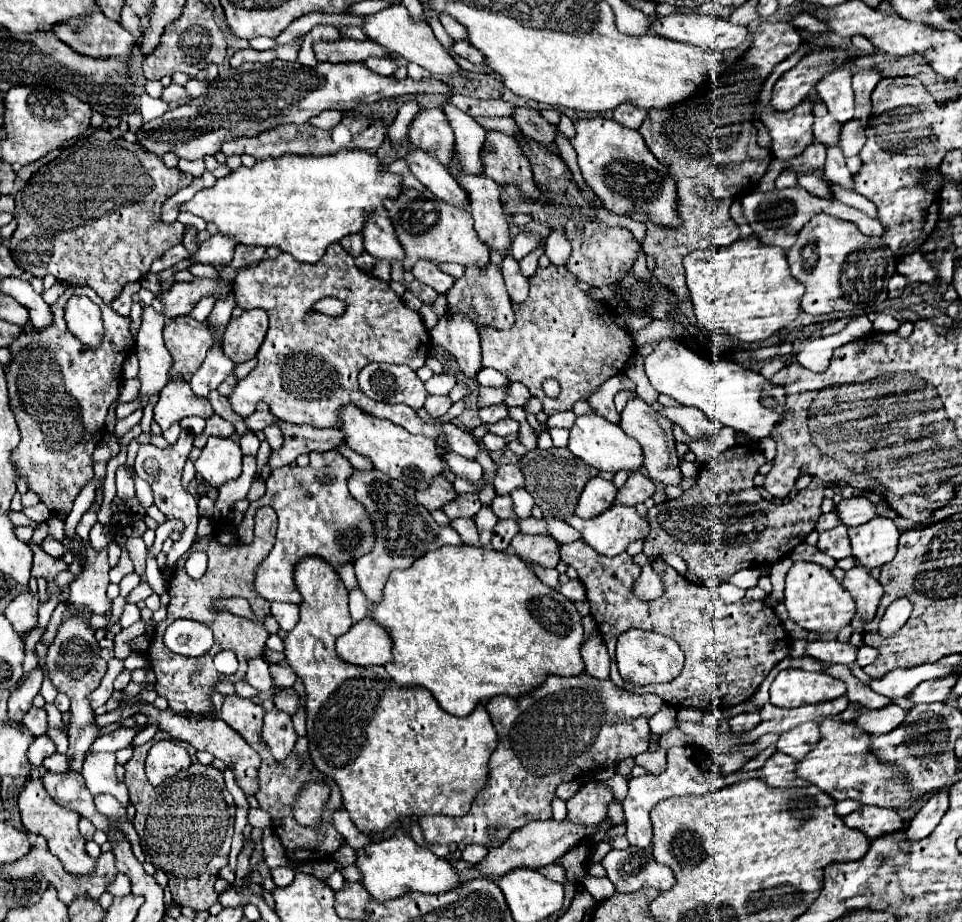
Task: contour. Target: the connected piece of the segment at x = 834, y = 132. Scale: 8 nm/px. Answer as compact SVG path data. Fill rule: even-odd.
M816 119L814 121L814 137L822 145L838 145L838 133L842 127L838 127L832 119Z

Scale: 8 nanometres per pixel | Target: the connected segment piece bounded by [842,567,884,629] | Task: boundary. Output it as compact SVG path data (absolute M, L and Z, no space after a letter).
M852 567L850 571L846 571L846 575L842 579L842 585L854 597L856 607L858 607L850 625L854 629L864 629L864 625L874 619L876 609L880 605L880 599L884 595L884 589L862 567Z

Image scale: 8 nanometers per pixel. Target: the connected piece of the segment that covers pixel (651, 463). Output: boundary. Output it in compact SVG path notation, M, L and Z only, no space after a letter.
M632 399L628 401L628 405L624 407L622 411L622 421L620 421L620 427L630 435L634 437L642 451L644 451L644 469L648 471L648 477L652 481L660 481L664 485L678 485L680 479L682 479L682 473L678 469L678 455L676 455L676 443L674 443L674 437L672 437L672 423L666 421L664 417L660 417L652 405L644 403L642 399Z

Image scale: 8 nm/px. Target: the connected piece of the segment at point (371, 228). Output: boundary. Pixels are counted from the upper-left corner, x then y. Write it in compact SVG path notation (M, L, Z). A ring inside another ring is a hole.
M380 213L370 215L370 219L366 221L366 229L362 231L362 237L364 237L364 247L372 257L386 261L404 259L404 249L398 243L394 225L388 215L380 215Z

